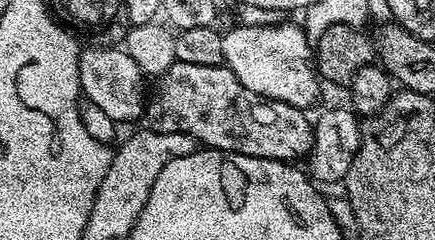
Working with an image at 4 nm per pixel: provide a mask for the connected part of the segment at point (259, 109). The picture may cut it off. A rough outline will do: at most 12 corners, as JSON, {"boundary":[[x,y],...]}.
{"boundary":[[176,60],[145,121],[200,146],[298,162],[312,118],[225,64]]}

